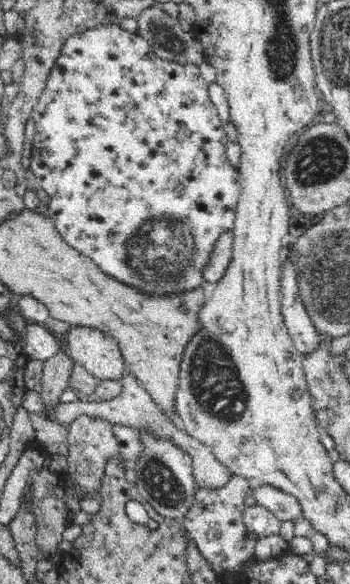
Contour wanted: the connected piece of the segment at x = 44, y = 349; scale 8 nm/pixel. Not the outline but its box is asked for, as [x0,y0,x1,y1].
[25,323,59,360]

